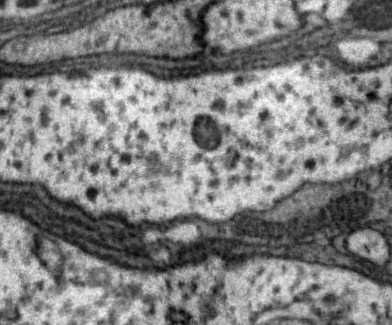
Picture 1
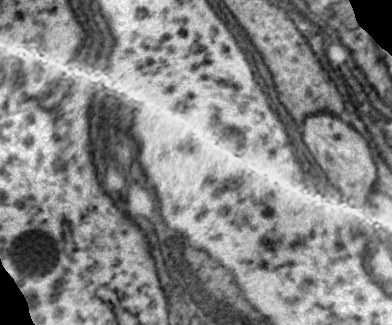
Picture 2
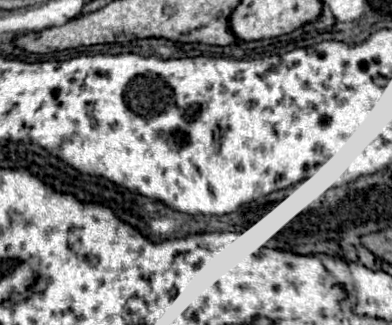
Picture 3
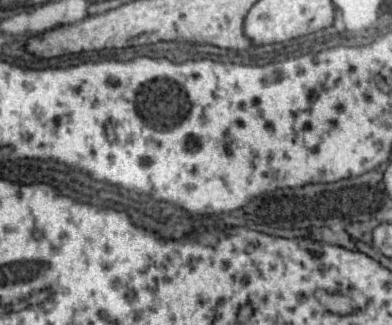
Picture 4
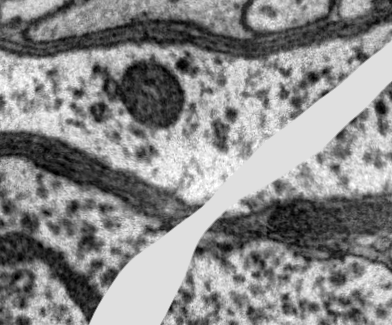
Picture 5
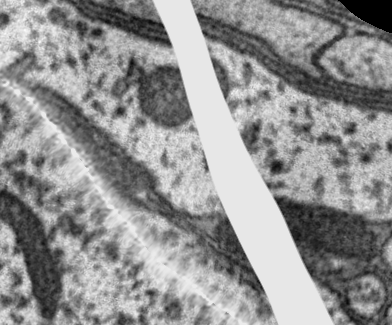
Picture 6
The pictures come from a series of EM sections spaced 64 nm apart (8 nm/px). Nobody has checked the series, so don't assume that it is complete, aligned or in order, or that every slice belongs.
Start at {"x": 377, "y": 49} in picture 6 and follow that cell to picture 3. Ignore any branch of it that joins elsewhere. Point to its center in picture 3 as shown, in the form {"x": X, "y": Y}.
{"x": 270, "y": 11}

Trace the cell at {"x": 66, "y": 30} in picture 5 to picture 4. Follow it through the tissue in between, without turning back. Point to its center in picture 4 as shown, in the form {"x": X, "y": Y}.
{"x": 217, "y": 18}

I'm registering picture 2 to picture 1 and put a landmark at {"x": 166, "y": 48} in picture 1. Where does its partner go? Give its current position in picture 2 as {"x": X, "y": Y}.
{"x": 276, "y": 78}

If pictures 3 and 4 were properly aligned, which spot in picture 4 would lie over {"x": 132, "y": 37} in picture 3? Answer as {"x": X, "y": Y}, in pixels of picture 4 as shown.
{"x": 141, "y": 43}

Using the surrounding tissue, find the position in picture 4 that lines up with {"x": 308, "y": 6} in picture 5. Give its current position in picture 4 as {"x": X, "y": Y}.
{"x": 317, "y": 14}

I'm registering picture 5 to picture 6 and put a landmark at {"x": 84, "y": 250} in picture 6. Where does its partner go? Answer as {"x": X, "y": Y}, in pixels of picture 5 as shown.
{"x": 113, "y": 260}

